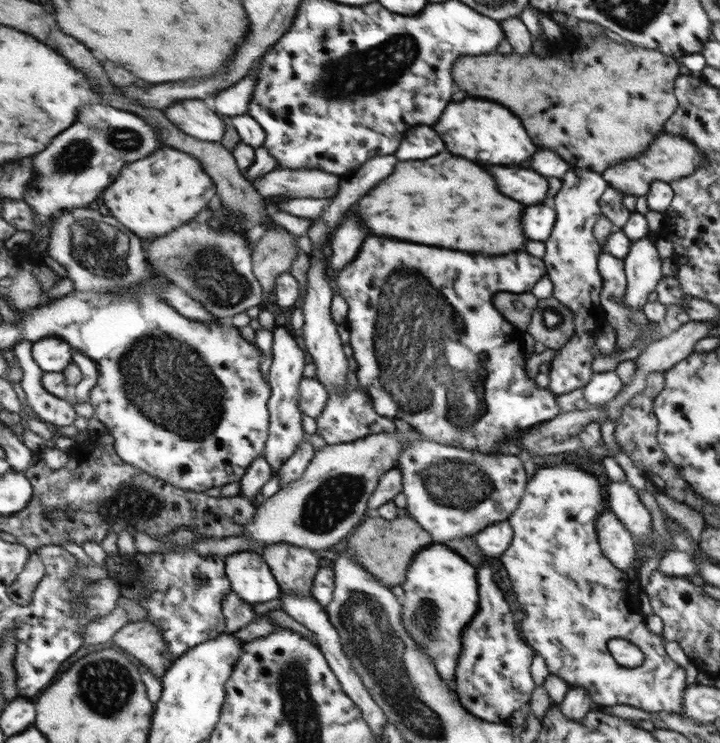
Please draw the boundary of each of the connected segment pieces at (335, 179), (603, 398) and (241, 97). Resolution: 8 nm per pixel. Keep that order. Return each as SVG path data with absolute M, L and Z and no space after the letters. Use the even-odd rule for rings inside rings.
M277 167L252 180L253 188L265 198L288 196L288 198L314 198L325 200L337 192L342 176L307 168Z
M615 370L612 372L593 373L589 383L582 387L583 400L588 406L603 406L603 411L605 411L607 403L619 393L622 387L623 384L619 381L619 376L615 373Z
M262 56L257 58L257 64L253 64L253 70L249 70L249 74L245 74L245 78L241 82L235 82L233 86L225 88L221 94L215 96L215 110L219 114L227 114L227 118L231 116L242 115L247 112L247 105L251 100L251 95L255 84L255 74L262 63Z

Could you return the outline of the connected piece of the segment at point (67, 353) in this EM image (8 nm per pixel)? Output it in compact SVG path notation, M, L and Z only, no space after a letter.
M47 335L28 348L45 373L64 373L73 363L73 347L59 335Z

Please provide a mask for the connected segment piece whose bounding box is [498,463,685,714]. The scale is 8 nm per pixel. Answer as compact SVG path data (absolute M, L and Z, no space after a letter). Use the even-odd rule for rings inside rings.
M540 463L535 468L533 475L529 478L525 486L525 492L521 496L520 504L512 512L511 516L507 518L508 523L512 527L511 544L498 557L503 568L506 570L513 590L513 596L515 596L515 600L517 600L517 604L519 604L520 610L523 612L523 618L520 620L521 635L524 636L525 643L533 647L533 650L536 650L537 654L543 659L549 675L558 676L571 687L578 686L582 688L590 696L594 707L625 704L627 706L633 706L633 708L640 708L641 710L645 710L645 712L678 714L681 706L681 697L683 697L683 690L685 688L684 668L668 657L668 653L664 650L661 637L653 634L653 632L649 632L645 628L643 616L641 616L641 610L639 610L639 586L635 586L633 582L629 582L629 578L625 576L625 572L613 566L612 562L609 562L608 557L601 551L596 529L598 518L601 517L603 508L605 506L603 506L603 500L601 500L601 486L599 486L599 482L591 474L583 472L579 466L563 463L551 464L549 466ZM613 639L622 639L637 646L643 653L643 662L635 668L621 667L620 663L617 663L616 659L613 659L611 653L607 650L608 642Z

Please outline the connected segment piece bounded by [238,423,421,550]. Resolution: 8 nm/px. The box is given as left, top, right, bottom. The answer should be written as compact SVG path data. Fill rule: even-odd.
M400 423L398 429L395 432L371 432L369 436L363 437L359 441L325 445L323 448L314 451L314 455L311 457L311 460L307 463L303 474L297 479L291 482L288 482L287 486L280 488L280 490L275 493L275 495L261 499L255 502L254 509L254 517L249 522L246 522L246 525L242 528L242 533L238 534L238 536L245 536L245 538L249 537L251 540L255 540L255 542L261 542L263 545L275 544L275 543L285 543L293 546L303 547L309 550L321 550L329 548L329 546L333 546L333 544L337 544L341 538L346 538L356 527L366 515L368 515L367 511L367 501L369 501L369 497L373 493L373 490L376 488L377 479L390 468L397 466L398 456L400 452L402 452L402 446L404 446L404 442L410 442L412 439L421 438L419 432L417 430L413 430L413 428L409 427L404 423Z

